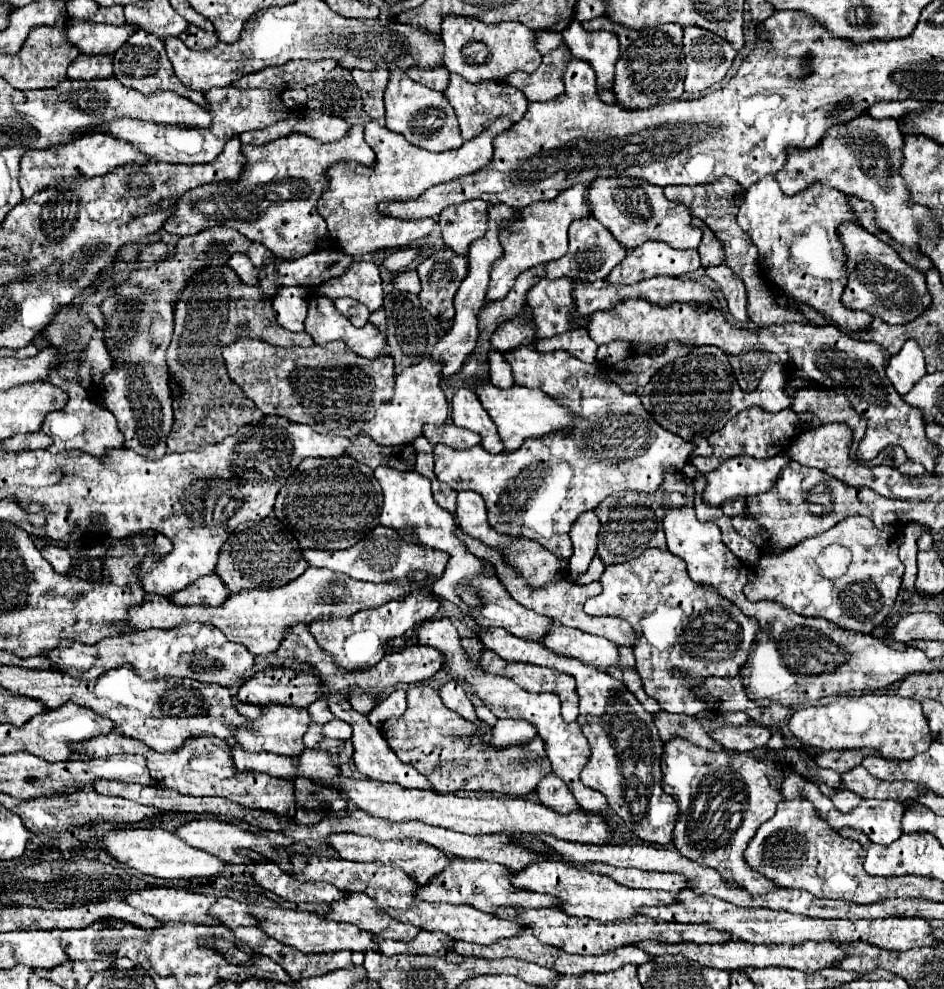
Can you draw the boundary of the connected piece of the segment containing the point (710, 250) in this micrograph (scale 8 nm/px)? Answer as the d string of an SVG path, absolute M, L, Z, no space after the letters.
M694 218L692 224L702 228L702 242L698 246L698 252L700 252L700 258L702 258L702 266L720 266L720 264L724 264L722 242L714 236L714 232L710 232L710 228L702 220Z

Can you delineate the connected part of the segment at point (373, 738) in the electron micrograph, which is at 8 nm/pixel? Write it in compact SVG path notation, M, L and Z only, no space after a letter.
M330 692L328 696L328 704L330 704L330 710L336 718L348 722L354 730L352 734L352 744L354 744L354 766L356 770L364 776L364 778L370 778L370 780L378 780L378 782L390 782L390 784L400 784L402 788L420 788L420 790L432 790L430 788L430 782L420 776L420 772L416 772L414 768L410 768L410 764L404 764L398 760L398 756L392 752L392 748L386 744L382 732L372 726L368 722L368 718L364 714L358 714L356 710L352 710L352 706L348 704L348 700L340 694L340 692Z

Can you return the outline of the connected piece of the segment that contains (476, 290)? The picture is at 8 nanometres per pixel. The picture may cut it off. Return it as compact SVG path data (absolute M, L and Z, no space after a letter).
M496 204L496 206L490 206L490 212L488 212L488 232L484 238L476 240L472 246L470 246L470 252L468 252L468 276L466 280L462 282L456 298L454 298L454 306L456 306L456 316L454 316L454 322L452 322L452 328L448 330L448 334L444 338L438 340L436 348L434 348L434 354L432 358L434 360L444 360L444 368L442 368L442 376L444 378L450 378L454 372L458 372L462 368L462 364L466 362L466 358L474 352L476 344L478 344L478 312L484 304L484 294L486 294L486 288L488 288L488 280L490 280L490 266L494 260L498 260L502 256L502 246L498 242L498 234L496 234L496 228L502 228L502 226L508 226L510 220L516 216L516 210L506 206L506 204Z

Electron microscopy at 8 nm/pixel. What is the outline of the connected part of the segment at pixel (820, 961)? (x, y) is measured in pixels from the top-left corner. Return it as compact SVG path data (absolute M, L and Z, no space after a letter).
M728 940L722 944L678 944L678 954L688 960L696 960L702 966L718 968L718 970L740 970L740 968L768 968L768 966L786 966L800 972L816 972L818 968L830 968L838 960L842 960L844 952L834 942L804 942L804 944L750 944L742 940Z

